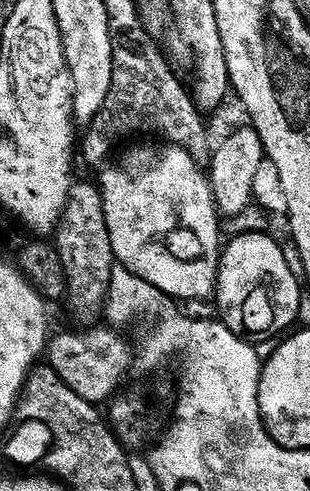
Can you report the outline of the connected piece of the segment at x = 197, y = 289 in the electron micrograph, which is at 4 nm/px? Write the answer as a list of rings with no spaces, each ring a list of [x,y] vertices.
[[[138,145],[138,153],[132,153],[129,149],[122,153],[114,164],[111,162],[100,171],[102,208],[108,211],[106,228],[115,260],[171,300],[206,299],[209,295],[211,298],[218,286],[220,215],[207,172],[201,166],[186,167],[182,165],[184,161],[180,161],[184,157],[162,155],[162,149],[156,149],[153,145]]]

